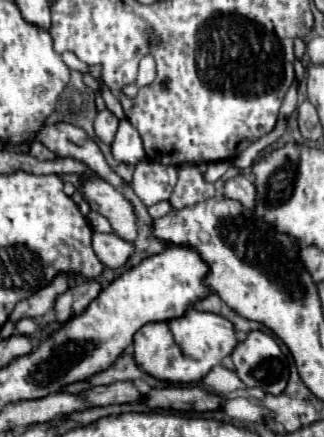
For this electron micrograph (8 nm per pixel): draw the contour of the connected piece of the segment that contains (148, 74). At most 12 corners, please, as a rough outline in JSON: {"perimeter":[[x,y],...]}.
{"perimeter":[[142,60],[142,78],[136,86],[146,86],[156,76],[154,60]]}

